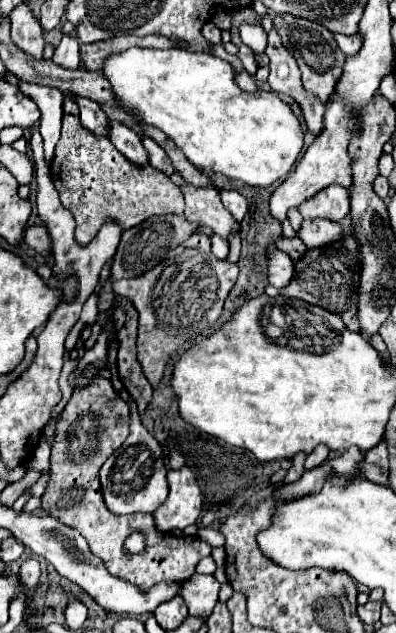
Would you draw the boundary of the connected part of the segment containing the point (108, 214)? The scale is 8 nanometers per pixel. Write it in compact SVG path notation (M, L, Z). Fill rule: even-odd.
M64 106L62 144L56 144L50 164L50 178L60 194L60 202L76 220L76 242L90 244L106 220L114 220L124 230L156 214L182 214L184 198L172 180L152 166L132 166L108 138L96 138L80 124L78 108Z

